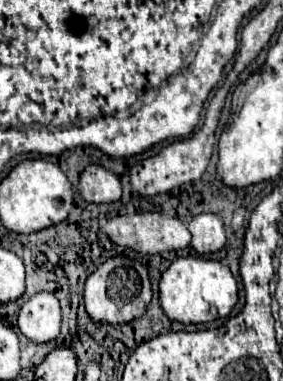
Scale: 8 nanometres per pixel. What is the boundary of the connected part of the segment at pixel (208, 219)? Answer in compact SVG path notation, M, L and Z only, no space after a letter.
M200 213L190 223L192 249L200 255L220 251L226 245L226 227L216 213Z

